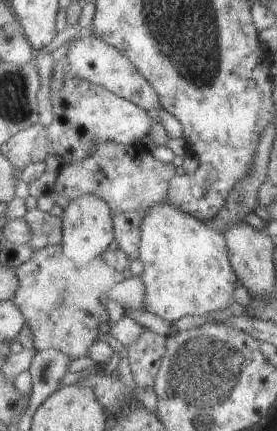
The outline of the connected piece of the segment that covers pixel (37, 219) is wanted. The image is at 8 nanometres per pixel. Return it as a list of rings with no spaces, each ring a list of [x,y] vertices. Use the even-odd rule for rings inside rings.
[[[33,208],[25,215],[30,223],[34,236],[31,246],[35,249],[43,249],[50,245],[64,243],[64,219],[51,215],[41,208]]]

